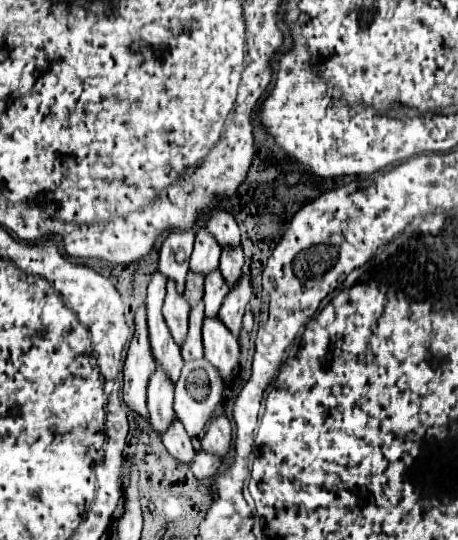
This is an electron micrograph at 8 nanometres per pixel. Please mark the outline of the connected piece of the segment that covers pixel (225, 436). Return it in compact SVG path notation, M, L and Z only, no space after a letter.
M224 414L212 416L212 420L208 422L208 430L200 440L200 450L224 460L230 452L230 442L232 442L232 428L228 418Z

